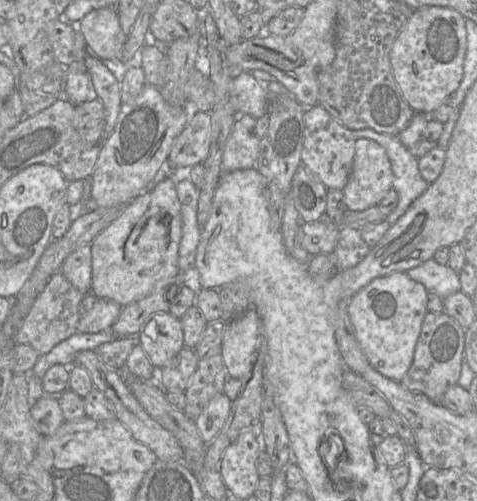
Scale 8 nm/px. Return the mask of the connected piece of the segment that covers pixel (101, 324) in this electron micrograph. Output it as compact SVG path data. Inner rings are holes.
M97 298L89 312L79 318L76 331L97 333L110 328L119 317L121 309L122 306L114 300Z

